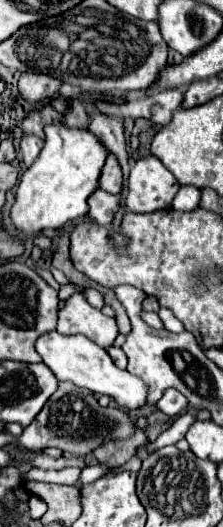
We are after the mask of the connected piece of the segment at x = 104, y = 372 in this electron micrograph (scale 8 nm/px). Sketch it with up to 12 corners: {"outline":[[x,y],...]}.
{"outline":[[46,333],[36,351],[58,381],[148,405],[146,383],[84,335]]}

